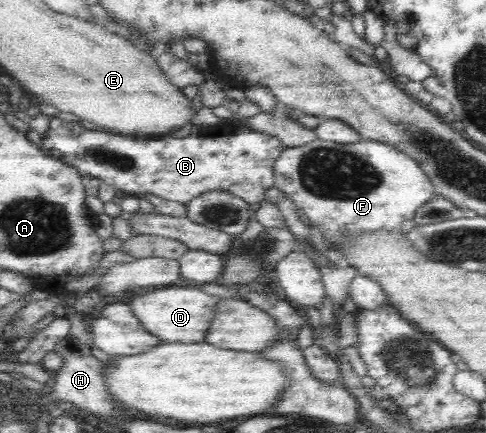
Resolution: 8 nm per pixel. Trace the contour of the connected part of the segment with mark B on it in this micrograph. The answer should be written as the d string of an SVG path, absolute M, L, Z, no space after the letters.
M51 118L48 133L41 147L49 156L62 160L66 165L78 170L78 173L85 178L96 177L118 191L128 193L129 196L144 197L150 194L182 205L187 205L196 197L211 191L224 191L249 204L260 203L264 199L264 193L275 184L274 164L286 148L288 147L277 137L256 131L246 125L241 125L239 129L228 135L193 136L184 129L164 139L144 139L144 137L100 132L92 127L86 129L76 122L66 122L59 118Z

